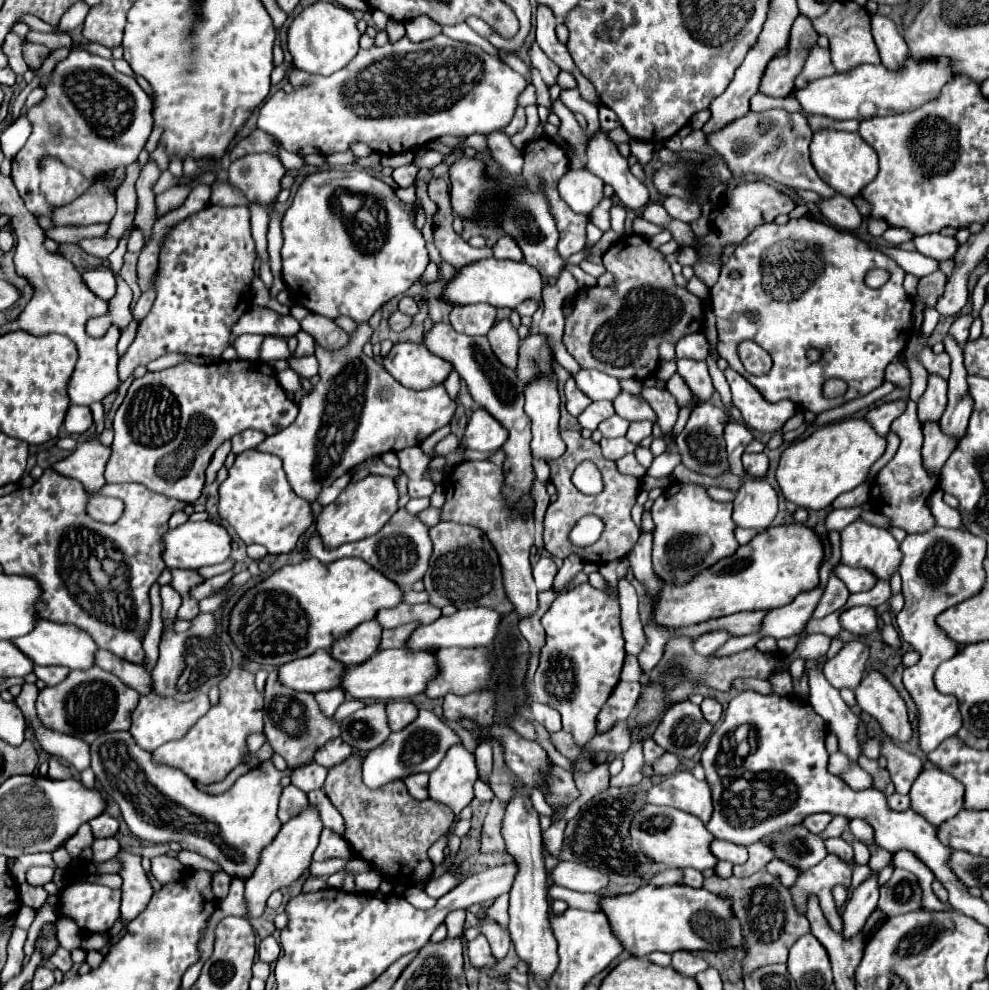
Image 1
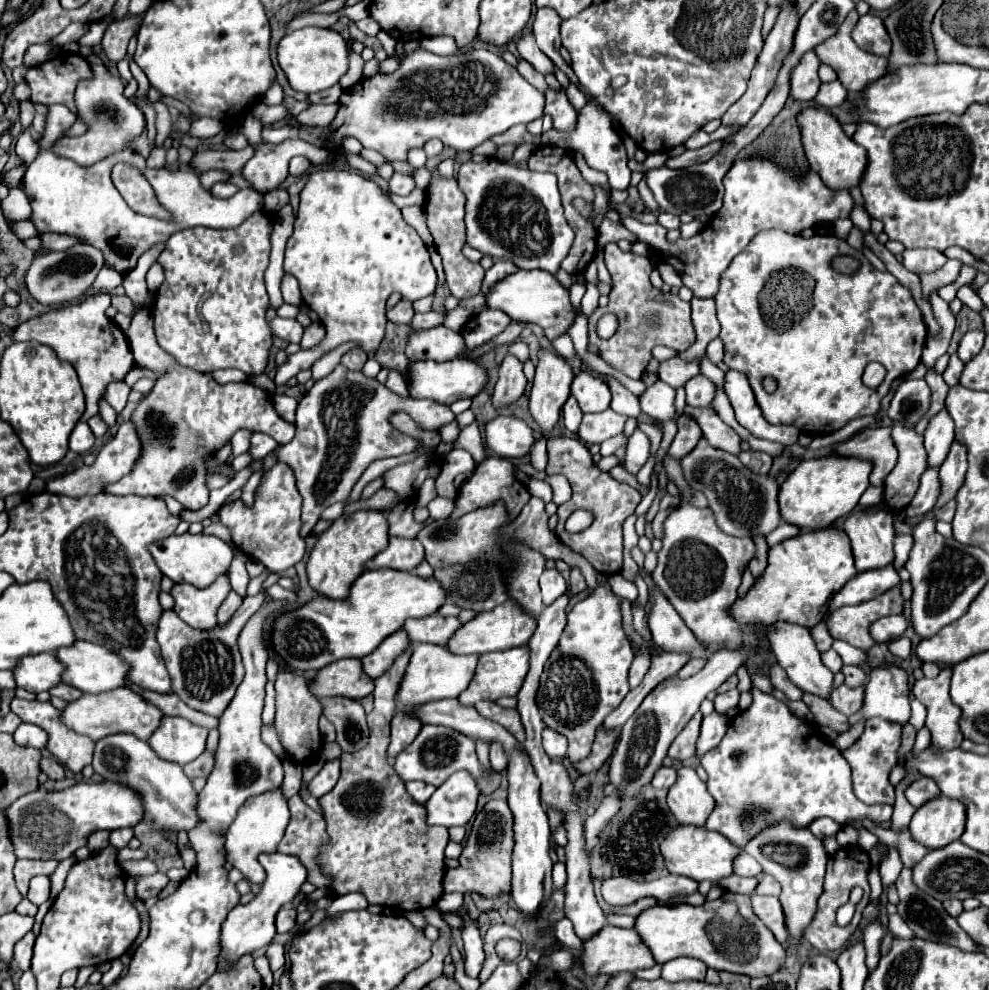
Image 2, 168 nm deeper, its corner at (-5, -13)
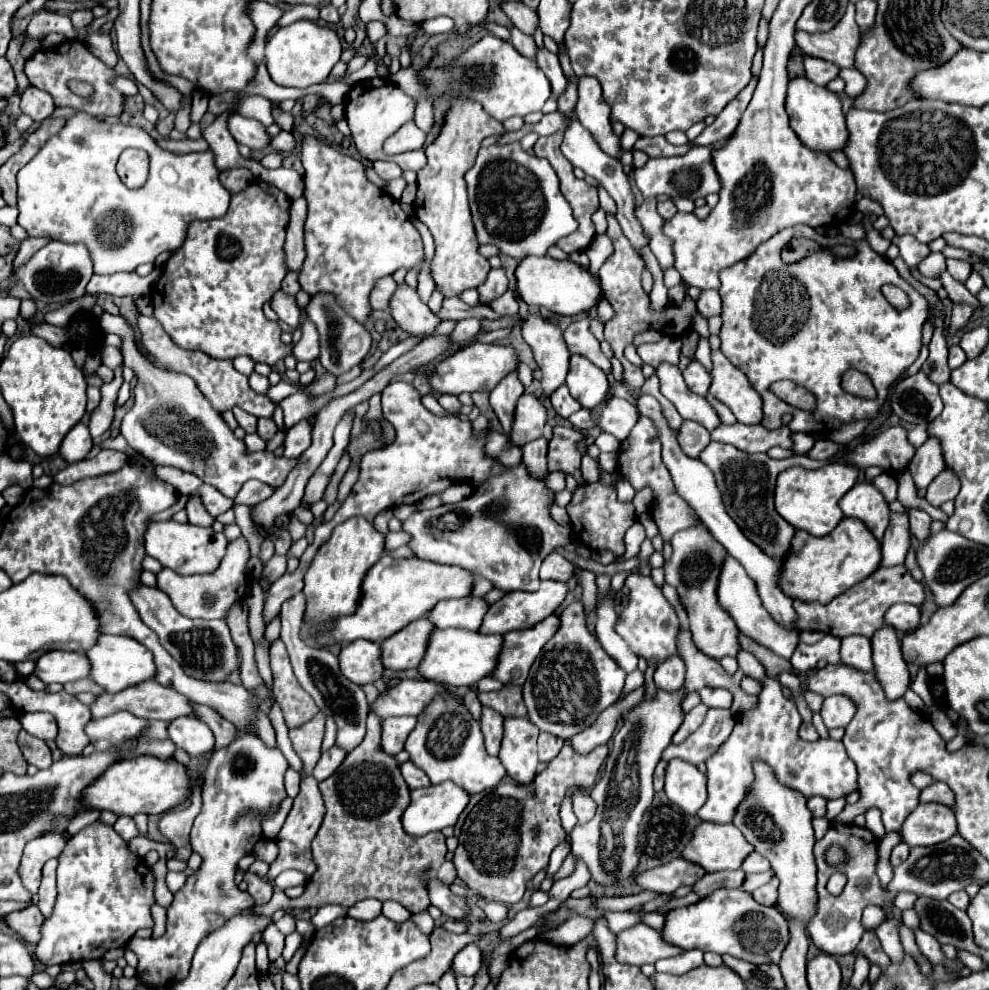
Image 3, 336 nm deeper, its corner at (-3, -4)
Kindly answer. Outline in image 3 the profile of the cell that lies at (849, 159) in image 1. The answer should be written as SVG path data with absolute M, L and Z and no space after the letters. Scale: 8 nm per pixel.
M792 79L788 83L786 113L790 117L790 127L796 131L800 141L812 151L830 155L832 151L842 151L848 143L848 129L842 113L842 103L838 95L828 91L826 87L812 85L812 81L808 79Z

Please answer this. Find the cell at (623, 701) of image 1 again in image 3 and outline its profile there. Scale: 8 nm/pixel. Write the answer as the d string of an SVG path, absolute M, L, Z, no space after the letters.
M564 741L562 751L548 767L536 775L536 781L524 789L516 783L500 783L492 789L466 817L454 853L458 879L478 891L486 901L518 903L534 875L548 865L552 849L566 839L560 823L560 805L574 785L594 785L600 765L608 755L606 745L598 745L586 755L580 755Z

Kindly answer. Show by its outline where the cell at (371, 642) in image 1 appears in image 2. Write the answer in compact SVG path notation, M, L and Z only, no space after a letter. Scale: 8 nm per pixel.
M398 630L396 634L386 638L372 654L362 658L364 672L372 678L380 678L382 674L386 674L386 670L390 670L390 666L394 664L394 658L398 658L398 654L402 654L410 644L412 640L408 638L406 630Z

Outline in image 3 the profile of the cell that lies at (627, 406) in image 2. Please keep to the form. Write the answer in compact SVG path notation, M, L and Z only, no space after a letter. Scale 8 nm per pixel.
M582 319L572 323L564 331L564 341L568 343L568 349L572 355L584 355L588 357L596 367L600 367L606 375L612 371L610 359L602 353L598 339L590 333L590 319Z

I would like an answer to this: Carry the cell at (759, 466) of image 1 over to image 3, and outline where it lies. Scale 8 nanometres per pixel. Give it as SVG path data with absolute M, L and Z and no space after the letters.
M742 423L720 425L710 435L714 441L730 443L744 453L766 453L774 445L780 445L786 449L790 449L792 445L790 429L768 431L762 425L742 425Z

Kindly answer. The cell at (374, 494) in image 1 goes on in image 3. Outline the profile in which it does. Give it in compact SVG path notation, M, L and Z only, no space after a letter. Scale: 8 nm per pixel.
M350 517L340 523L328 541L324 541L312 559L304 577L306 617L314 623L330 623L340 615L356 611L360 599L360 583L366 571L384 553L384 533L380 533L366 517Z

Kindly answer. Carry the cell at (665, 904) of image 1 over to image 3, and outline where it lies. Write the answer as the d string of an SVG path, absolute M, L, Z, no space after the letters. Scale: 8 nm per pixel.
M718 889L694 905L670 909L664 919L666 921L660 929L660 935L668 945L676 945L680 949L712 951L718 955L732 955L748 963L778 963L788 943L788 927L778 909L756 903L754 897L744 889Z

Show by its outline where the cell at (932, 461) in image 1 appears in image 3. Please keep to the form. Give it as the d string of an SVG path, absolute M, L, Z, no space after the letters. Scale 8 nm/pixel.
M908 507L906 509L906 513L908 513L908 519L910 519L910 529L912 529L912 533L918 537L918 541L922 543L926 537L928 537L928 525L930 525L930 517L928 517L928 513L926 511L922 511L922 509L918 509L918 507Z

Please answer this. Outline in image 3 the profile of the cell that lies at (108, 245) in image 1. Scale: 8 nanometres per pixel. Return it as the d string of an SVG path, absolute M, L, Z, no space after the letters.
M154 269L150 275L146 277L138 277L136 273L112 273L112 275L94 275L88 283L88 293L110 293L110 295L130 295L130 297L138 297L138 295L148 295L152 291L152 287L156 285L160 277L160 269Z

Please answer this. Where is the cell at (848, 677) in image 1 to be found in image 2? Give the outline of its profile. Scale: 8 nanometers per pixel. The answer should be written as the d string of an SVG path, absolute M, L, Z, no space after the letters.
M838 686L832 694L830 694L830 704L834 706L834 710L852 716L862 708L864 702L864 688L848 688L848 686Z

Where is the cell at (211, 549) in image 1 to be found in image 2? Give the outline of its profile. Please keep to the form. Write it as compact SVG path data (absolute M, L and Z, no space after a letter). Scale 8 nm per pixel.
M182 534L182 536L168 536L162 540L156 540L150 544L150 554L156 560L156 566L164 576L168 576L174 582L188 582L196 588L206 588L210 586L220 574L224 574L232 562L232 548L216 538L216 536L206 536L206 534Z

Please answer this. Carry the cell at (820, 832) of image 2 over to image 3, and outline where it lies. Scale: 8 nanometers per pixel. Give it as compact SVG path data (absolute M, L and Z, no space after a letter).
M812 797L808 801L808 809L812 811L812 817L826 817L826 801L824 801L824 797Z

